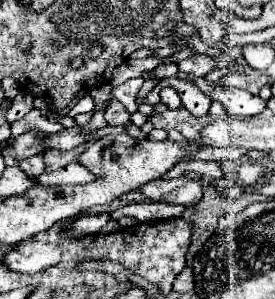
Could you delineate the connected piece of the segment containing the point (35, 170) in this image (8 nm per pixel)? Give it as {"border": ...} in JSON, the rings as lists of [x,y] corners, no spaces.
{"border":[[[30,157],[30,159],[22,159],[18,163],[18,167],[26,173],[26,175],[40,175],[44,171],[44,159],[42,157]]]}

